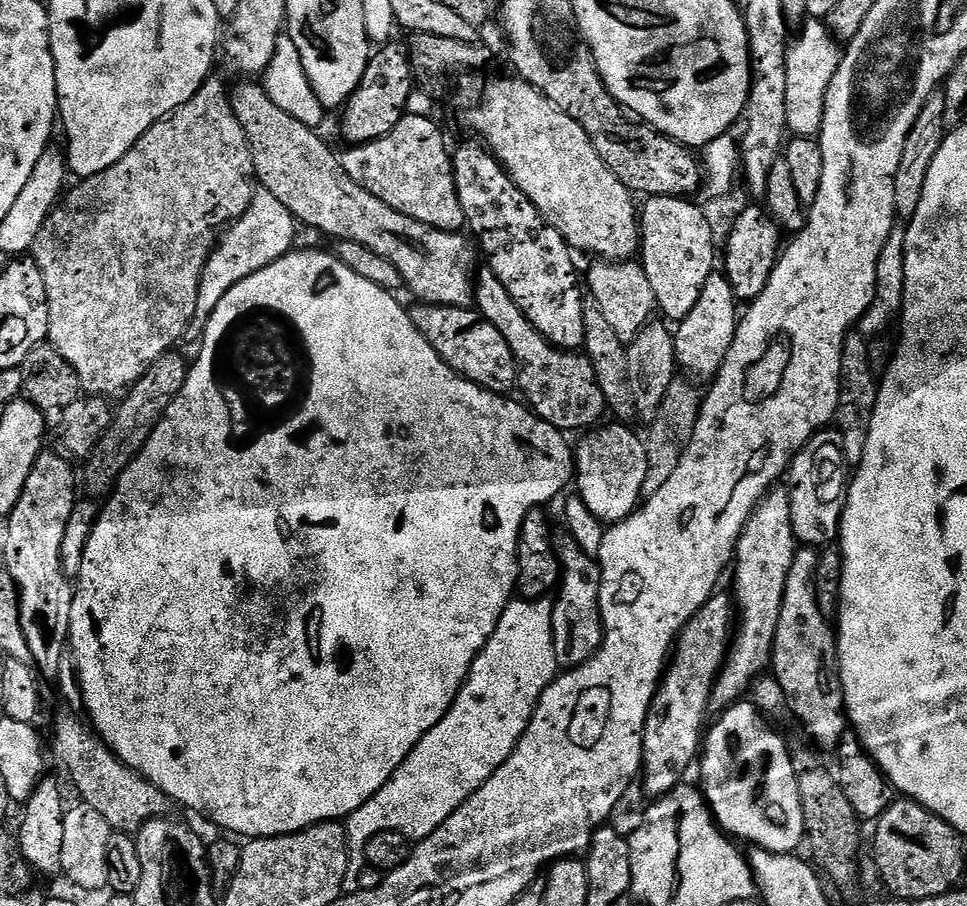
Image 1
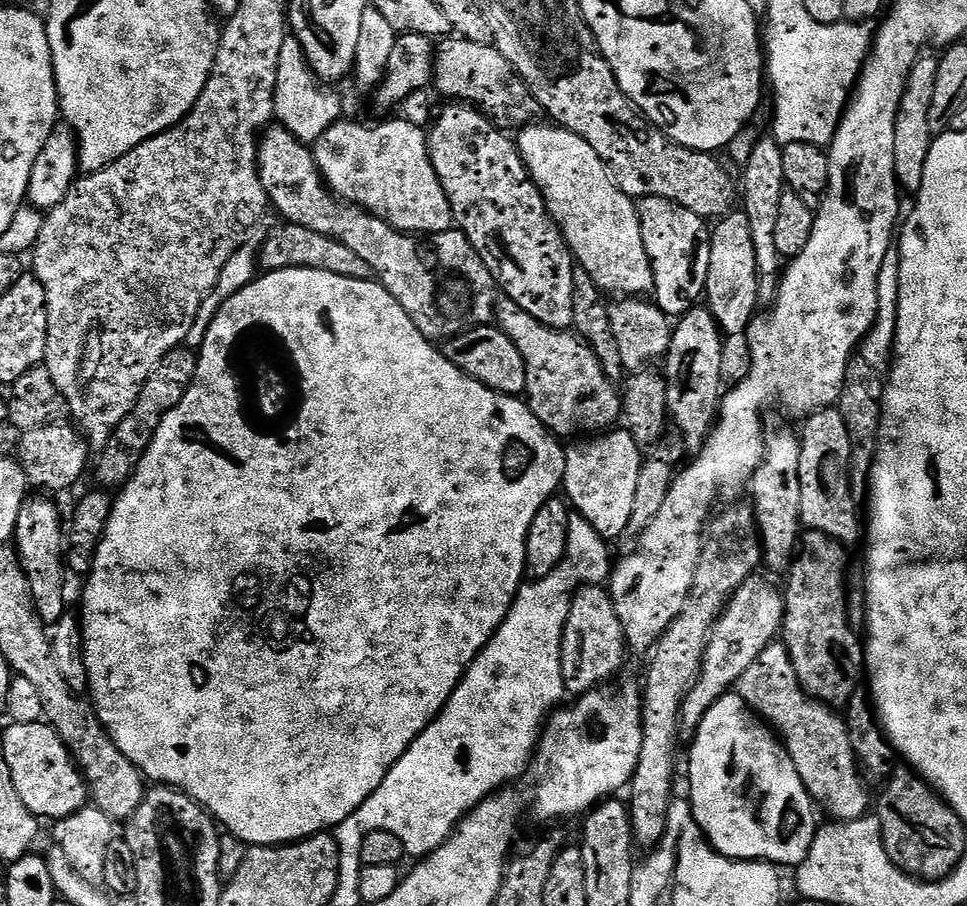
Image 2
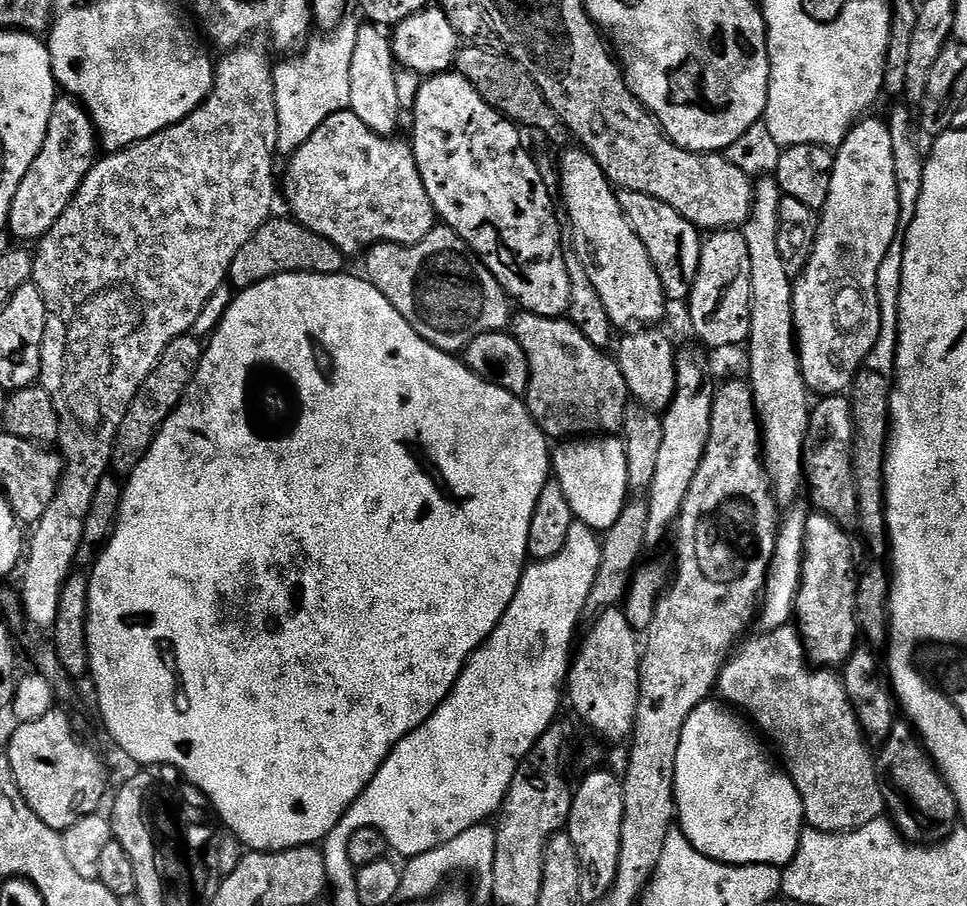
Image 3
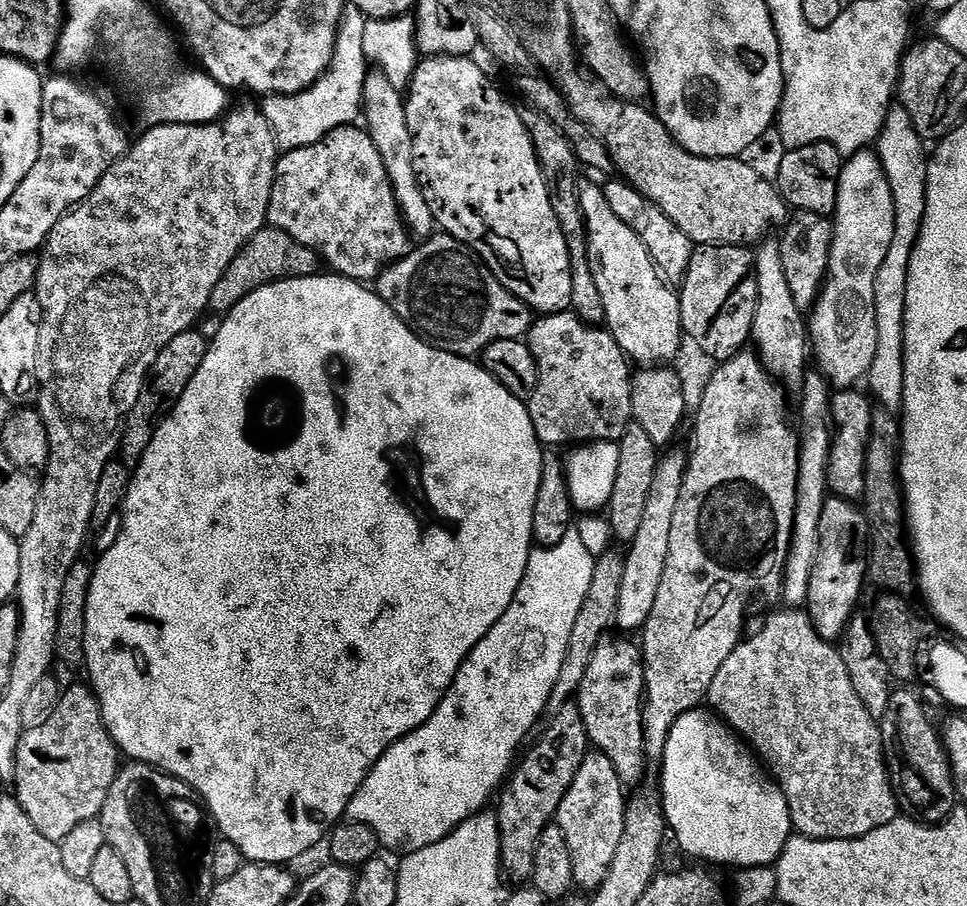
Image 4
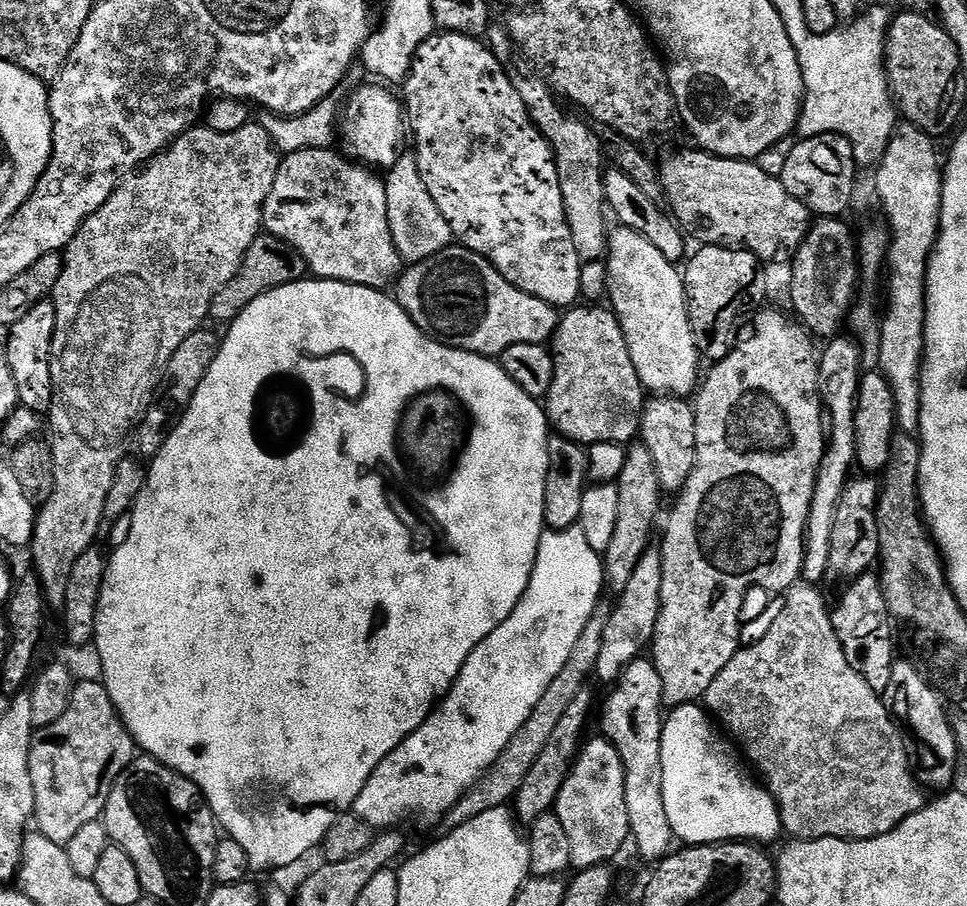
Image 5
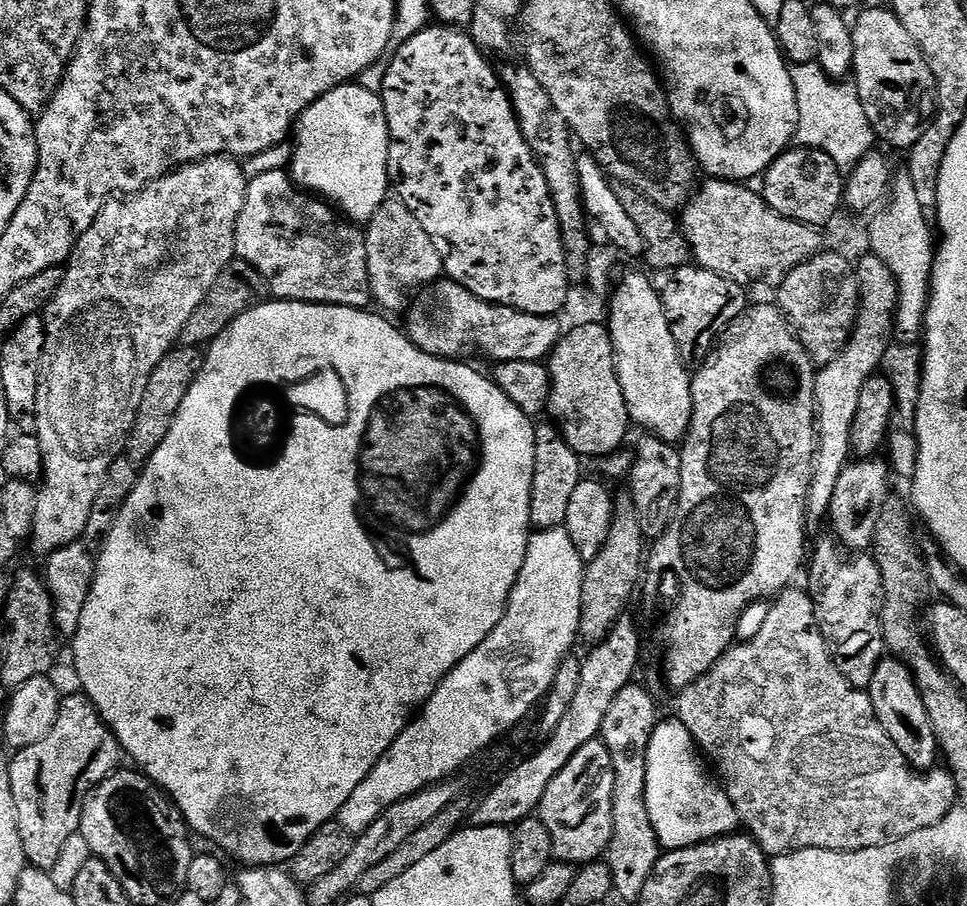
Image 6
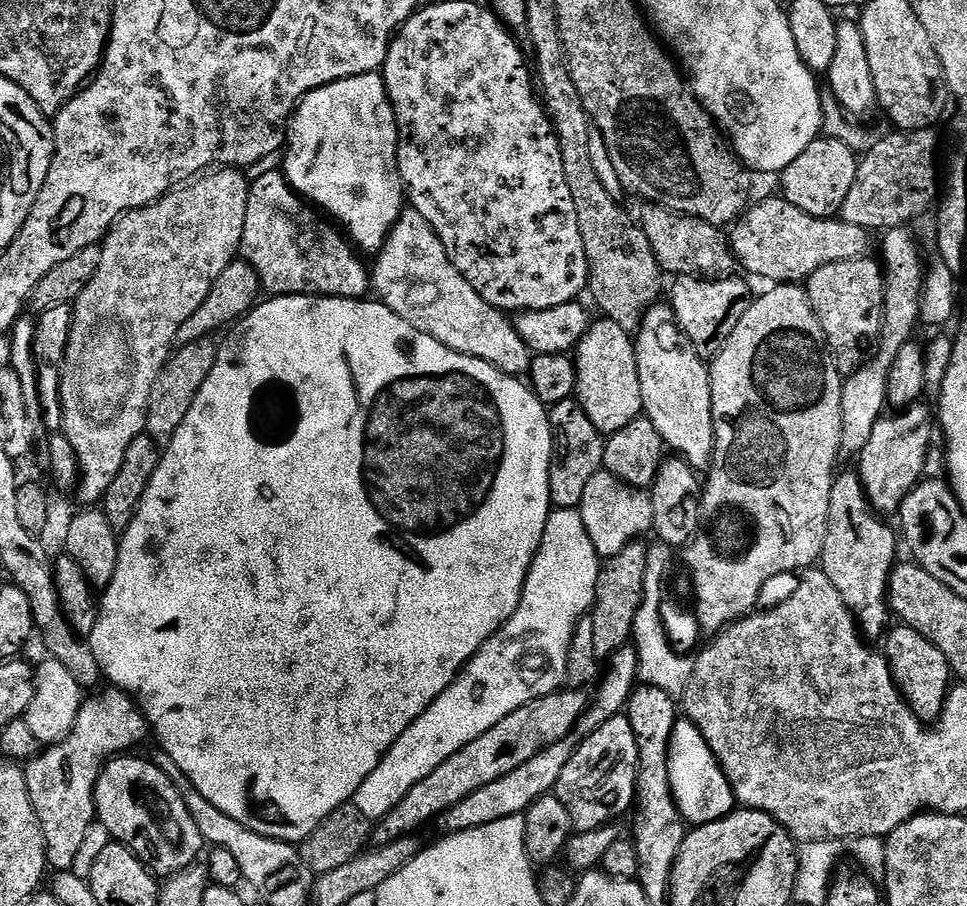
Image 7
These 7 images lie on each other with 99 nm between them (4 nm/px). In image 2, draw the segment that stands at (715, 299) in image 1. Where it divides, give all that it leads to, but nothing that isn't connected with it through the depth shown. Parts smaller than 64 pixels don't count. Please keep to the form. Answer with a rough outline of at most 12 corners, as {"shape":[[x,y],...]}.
{"shape":[[711,308],[675,321],[662,375],[692,454],[718,419],[725,337]]}

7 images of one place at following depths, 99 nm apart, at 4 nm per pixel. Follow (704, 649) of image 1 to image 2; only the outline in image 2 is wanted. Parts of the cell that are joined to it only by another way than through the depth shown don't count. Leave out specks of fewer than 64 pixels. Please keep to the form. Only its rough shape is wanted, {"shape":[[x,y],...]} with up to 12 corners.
{"shape":[[749,576],[712,627],[678,728],[695,733],[784,626],[784,593]]}

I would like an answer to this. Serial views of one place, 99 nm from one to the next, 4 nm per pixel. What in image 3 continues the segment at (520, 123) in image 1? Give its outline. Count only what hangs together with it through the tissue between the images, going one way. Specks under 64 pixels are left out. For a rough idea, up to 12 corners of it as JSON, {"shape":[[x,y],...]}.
{"shape":[[589,152],[560,160],[578,258],[617,329],[666,299],[617,189]]}

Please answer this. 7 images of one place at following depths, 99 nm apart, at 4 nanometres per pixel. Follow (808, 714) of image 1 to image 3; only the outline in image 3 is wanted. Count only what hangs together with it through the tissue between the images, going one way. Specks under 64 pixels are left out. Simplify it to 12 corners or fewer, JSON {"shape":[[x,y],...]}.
{"shape":[[817,511],[794,624],[807,659],[846,665],[862,632],[861,545]]}

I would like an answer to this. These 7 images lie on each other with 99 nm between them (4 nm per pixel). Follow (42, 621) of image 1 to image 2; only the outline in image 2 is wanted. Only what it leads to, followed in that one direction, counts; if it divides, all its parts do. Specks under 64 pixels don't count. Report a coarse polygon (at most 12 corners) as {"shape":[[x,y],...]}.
{"shape":[[44,494],[18,510],[14,551],[48,626],[64,608],[66,528]]}

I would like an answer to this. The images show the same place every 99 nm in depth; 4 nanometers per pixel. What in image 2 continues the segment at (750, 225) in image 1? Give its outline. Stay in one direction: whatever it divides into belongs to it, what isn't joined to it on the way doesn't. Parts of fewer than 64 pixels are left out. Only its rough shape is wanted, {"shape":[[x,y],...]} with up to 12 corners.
{"shape":[[743,210],[711,229],[707,307],[743,337],[762,304]]}

